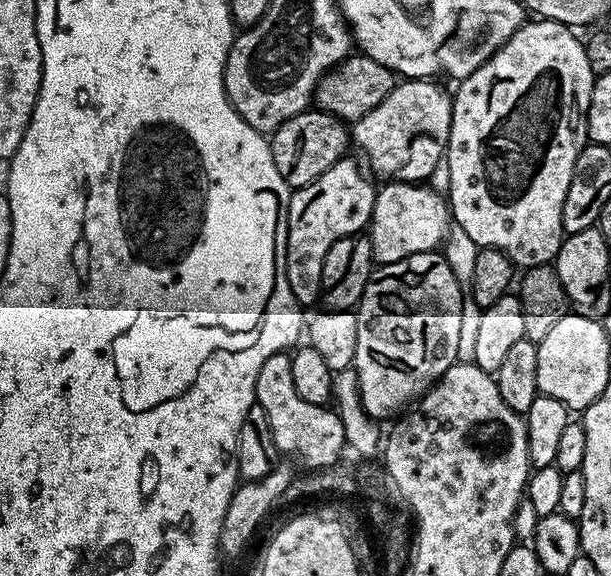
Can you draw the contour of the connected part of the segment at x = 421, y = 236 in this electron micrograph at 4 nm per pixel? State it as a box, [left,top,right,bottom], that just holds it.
[368,181,452,264]

